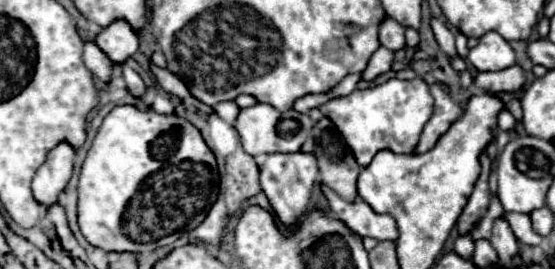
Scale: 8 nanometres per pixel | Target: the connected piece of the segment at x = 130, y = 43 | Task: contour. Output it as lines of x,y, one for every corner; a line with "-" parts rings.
117,19
111,25
107,25
95,39
95,43
115,61
121,63
129,59
137,47
139,47
139,37
129,25
127,19

